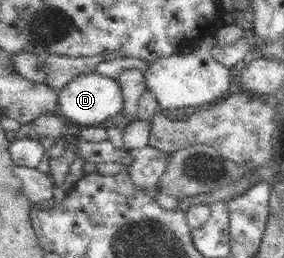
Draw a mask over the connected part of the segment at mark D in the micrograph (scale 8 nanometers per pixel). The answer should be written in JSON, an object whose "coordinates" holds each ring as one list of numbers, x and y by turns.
{"coordinates":[[96,71,72,79,58,91,57,104,60,116,69,124,76,126,98,126,110,117,116,117,122,111,122,89,116,79,102,76]]}

